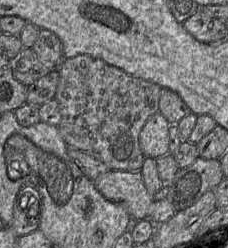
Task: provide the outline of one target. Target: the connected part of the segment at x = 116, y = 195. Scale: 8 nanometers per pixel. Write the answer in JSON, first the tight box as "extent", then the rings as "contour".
{"extent":[93,170,155,218],"contour":[[[109,170],[93,182],[106,199],[122,206],[130,217],[149,218],[155,197],[147,191],[141,172]]]}

